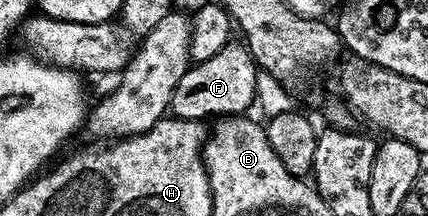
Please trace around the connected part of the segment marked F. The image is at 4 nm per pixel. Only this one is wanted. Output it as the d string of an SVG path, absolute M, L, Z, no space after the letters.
M232 42L209 62L191 64L187 72L177 82L173 90L170 111L180 120L201 120L206 121L207 116L214 118L226 118L236 114L243 114L248 111L247 107L256 103L255 75L257 65L251 57L251 52L242 43Z

